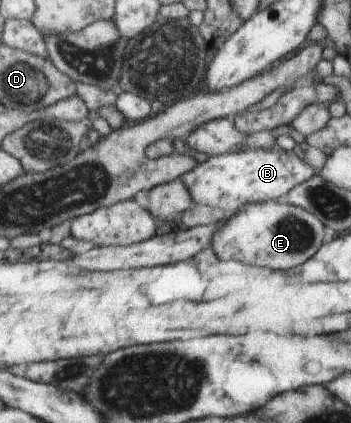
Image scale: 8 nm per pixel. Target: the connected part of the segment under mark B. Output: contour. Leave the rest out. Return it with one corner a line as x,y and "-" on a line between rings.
274,145
270,149
250,148
212,156
185,173
180,180
187,185
196,205
220,208
229,217
247,204
283,199
293,187
308,181
316,173
299,150
287,152

